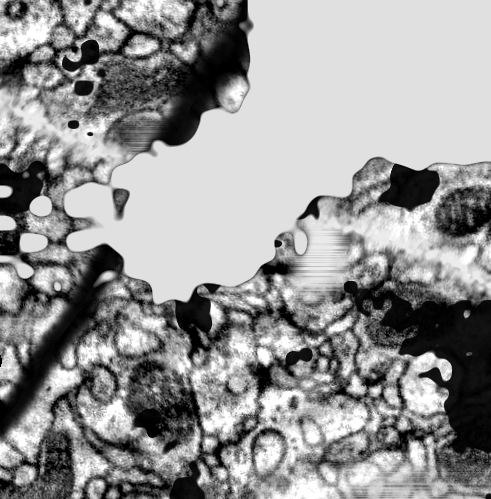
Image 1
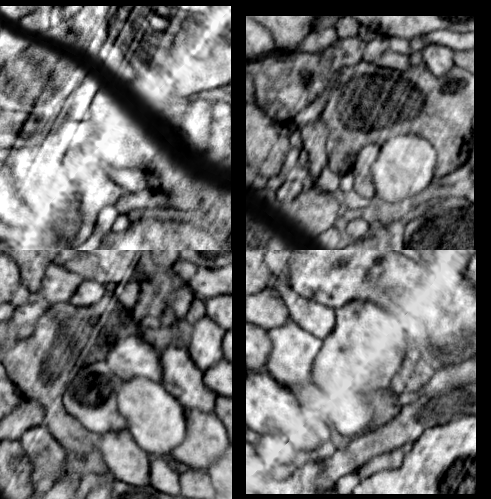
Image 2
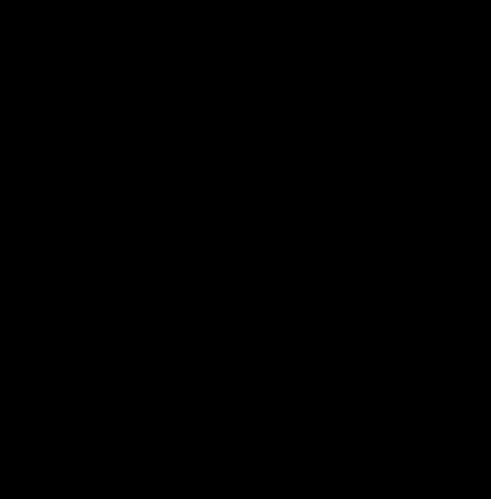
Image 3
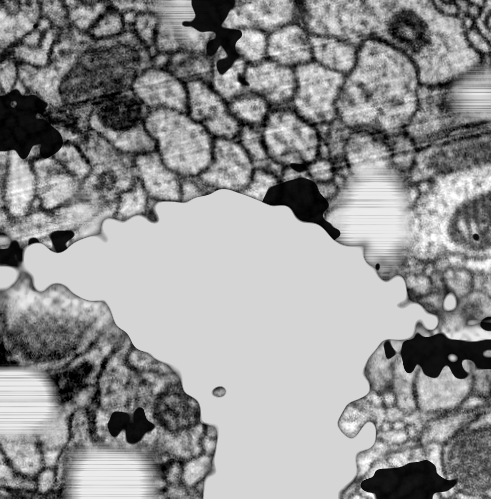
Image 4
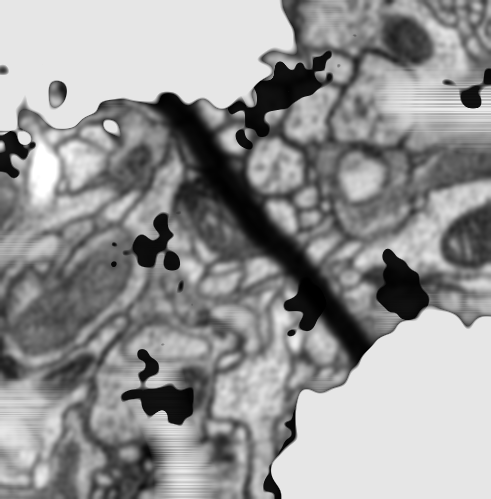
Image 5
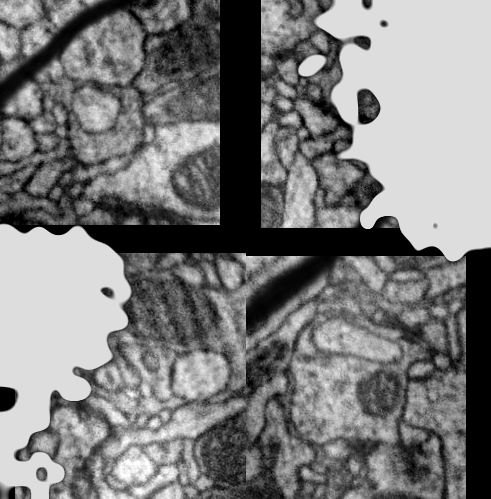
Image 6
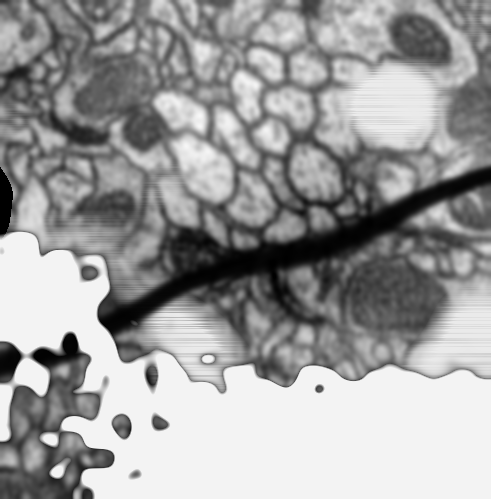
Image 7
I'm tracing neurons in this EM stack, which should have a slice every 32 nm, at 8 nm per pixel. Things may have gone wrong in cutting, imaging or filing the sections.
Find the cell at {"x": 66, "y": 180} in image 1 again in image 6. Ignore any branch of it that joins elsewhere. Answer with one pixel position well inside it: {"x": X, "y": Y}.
{"x": 337, "y": 174}

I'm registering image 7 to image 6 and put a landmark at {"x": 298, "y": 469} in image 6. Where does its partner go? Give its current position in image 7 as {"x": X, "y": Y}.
{"x": 80, "y": 457}

